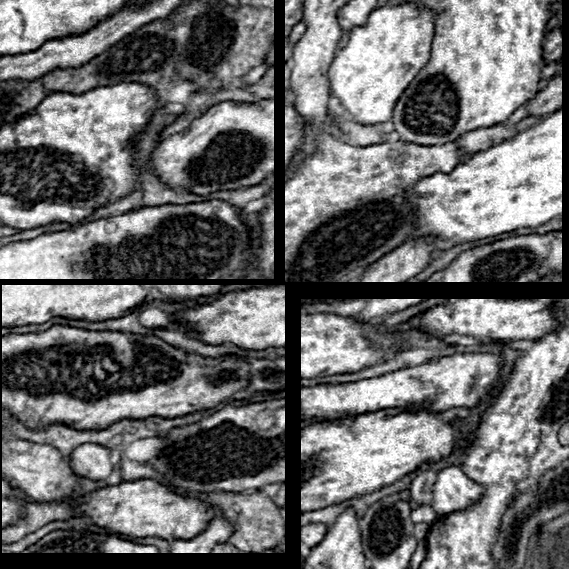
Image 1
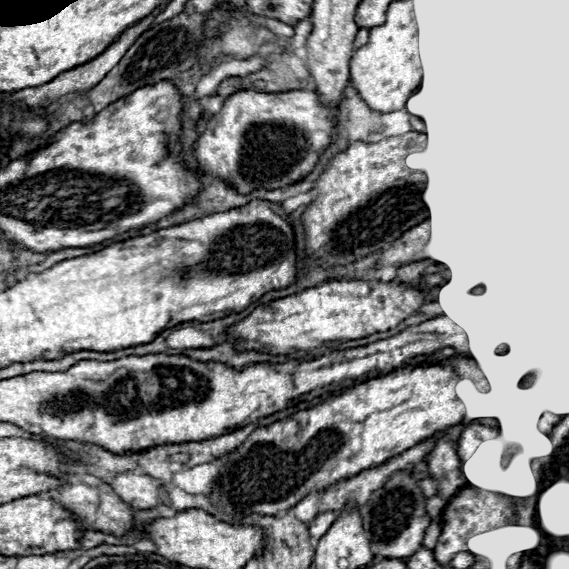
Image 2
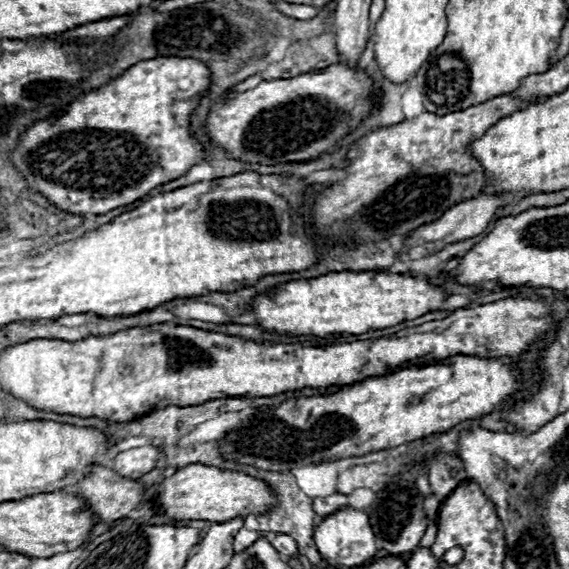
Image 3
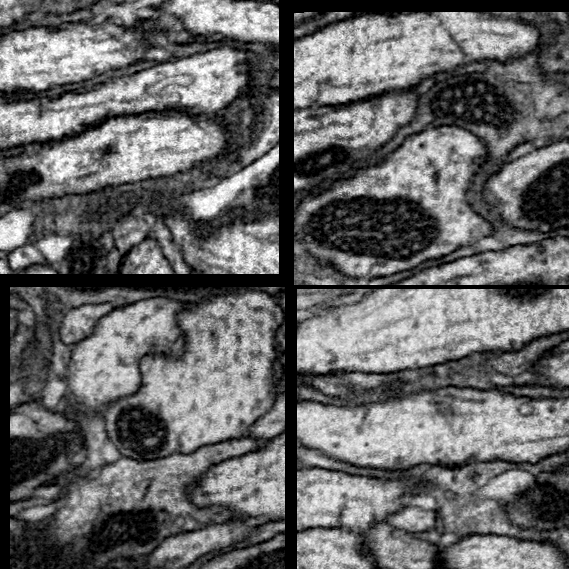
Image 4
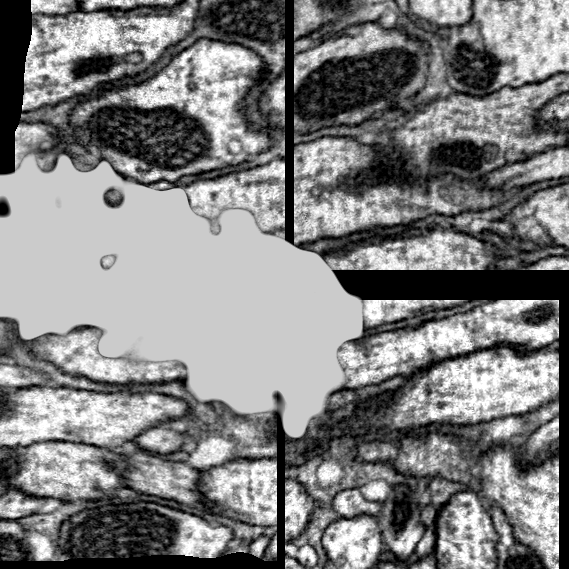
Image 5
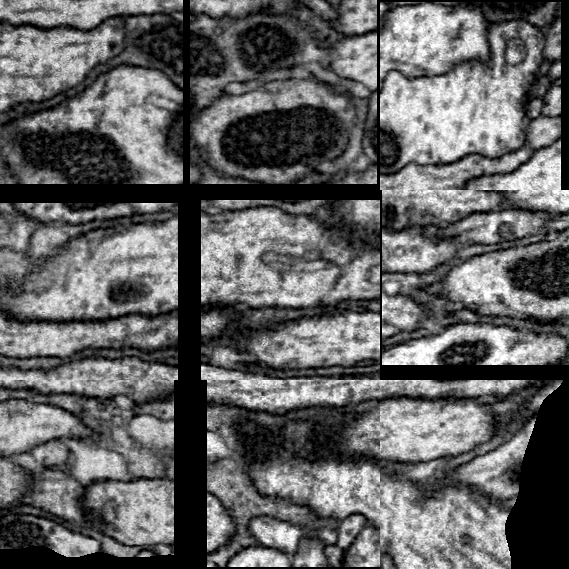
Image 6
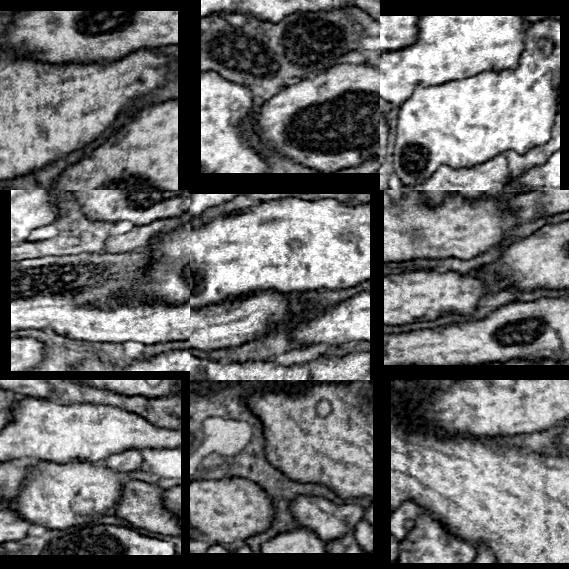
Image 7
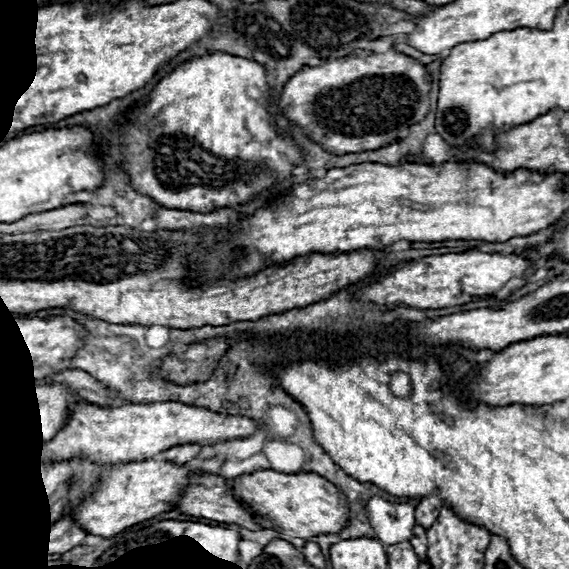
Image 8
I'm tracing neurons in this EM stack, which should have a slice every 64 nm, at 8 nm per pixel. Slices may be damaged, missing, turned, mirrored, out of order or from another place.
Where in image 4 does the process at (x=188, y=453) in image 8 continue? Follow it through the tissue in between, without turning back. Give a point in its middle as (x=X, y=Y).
(x=410, y=520)

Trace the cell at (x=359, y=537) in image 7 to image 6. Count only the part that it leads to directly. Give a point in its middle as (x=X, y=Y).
(x=335, y=556)

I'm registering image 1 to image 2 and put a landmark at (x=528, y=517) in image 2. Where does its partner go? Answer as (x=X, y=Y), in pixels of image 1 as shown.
(x=494, y=556)

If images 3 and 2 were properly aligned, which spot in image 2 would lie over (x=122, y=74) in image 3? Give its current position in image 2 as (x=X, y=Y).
(x=113, y=109)

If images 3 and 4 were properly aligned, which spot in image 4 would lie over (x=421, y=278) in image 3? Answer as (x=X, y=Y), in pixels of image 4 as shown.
(x=108, y=32)

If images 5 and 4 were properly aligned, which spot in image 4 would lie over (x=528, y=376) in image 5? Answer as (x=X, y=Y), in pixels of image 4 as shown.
(x=204, y=136)

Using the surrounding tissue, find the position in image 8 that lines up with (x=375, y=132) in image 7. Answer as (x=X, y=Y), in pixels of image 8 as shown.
(x=392, y=117)

